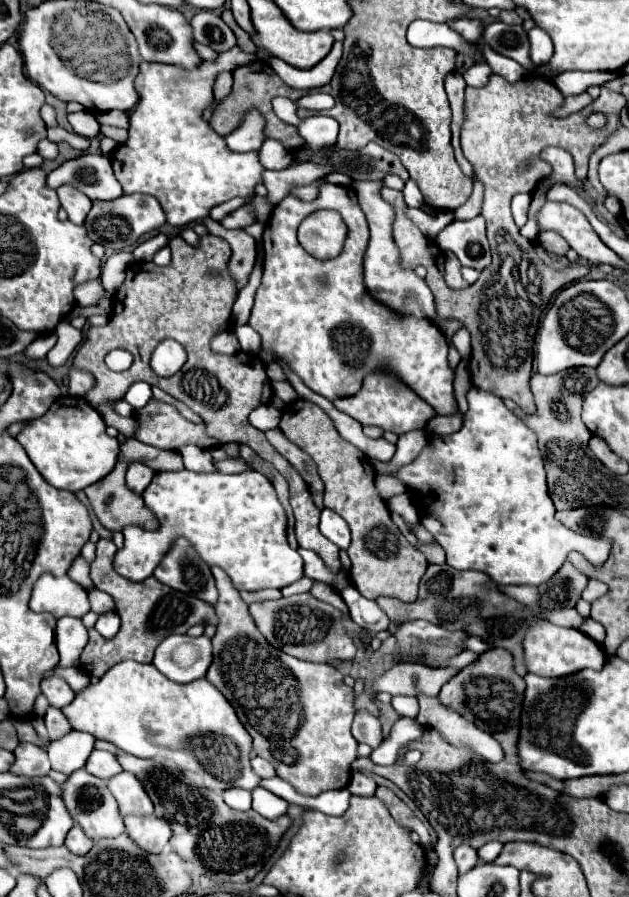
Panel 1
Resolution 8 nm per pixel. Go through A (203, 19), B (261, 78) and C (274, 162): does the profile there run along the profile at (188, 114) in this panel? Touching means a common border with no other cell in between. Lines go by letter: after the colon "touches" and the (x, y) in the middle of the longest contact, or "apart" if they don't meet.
A: touches (225, 50)
B: touches (214, 129)
C: touches (259, 161)

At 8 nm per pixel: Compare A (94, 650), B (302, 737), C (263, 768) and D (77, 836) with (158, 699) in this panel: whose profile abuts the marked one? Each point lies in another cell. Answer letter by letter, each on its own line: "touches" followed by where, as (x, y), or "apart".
A: touches (125, 660)
B: touches (232, 708)
C: touches (254, 771)
D: apart

